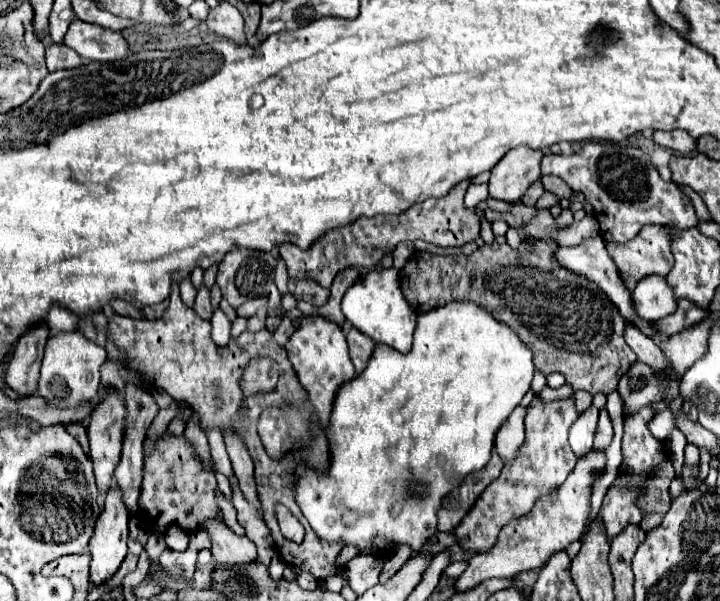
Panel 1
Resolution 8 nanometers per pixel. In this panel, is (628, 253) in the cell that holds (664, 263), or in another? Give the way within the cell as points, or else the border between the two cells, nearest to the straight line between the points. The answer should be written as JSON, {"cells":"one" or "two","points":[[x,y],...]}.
{"cells":"one","points":[[660,263]]}

